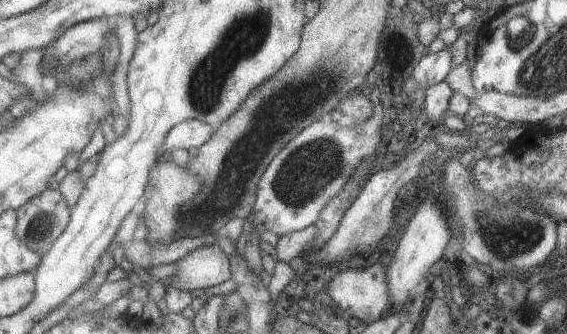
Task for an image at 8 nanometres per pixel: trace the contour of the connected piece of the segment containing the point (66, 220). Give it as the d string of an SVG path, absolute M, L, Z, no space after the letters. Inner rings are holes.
M47 189L18 210L17 236L31 250L53 246L68 229L72 213L59 189Z

